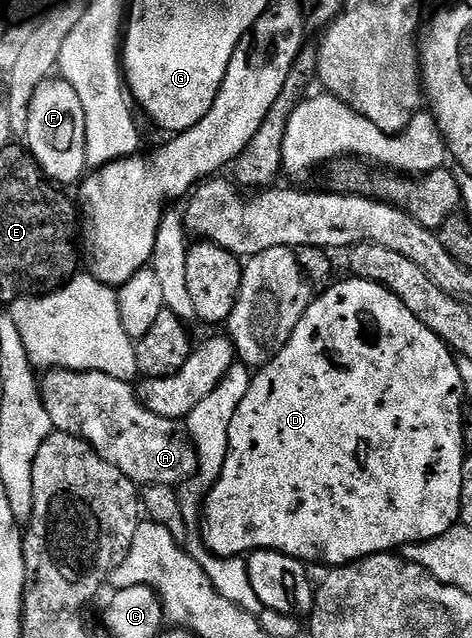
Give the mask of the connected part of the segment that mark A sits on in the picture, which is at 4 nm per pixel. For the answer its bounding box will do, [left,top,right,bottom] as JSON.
[39,370,197,488]

